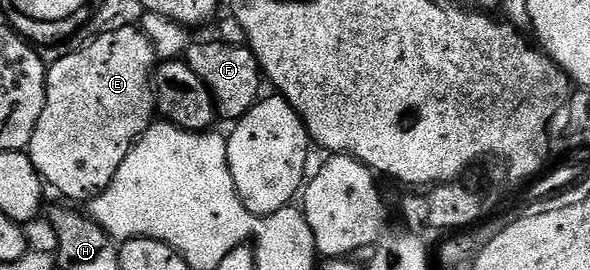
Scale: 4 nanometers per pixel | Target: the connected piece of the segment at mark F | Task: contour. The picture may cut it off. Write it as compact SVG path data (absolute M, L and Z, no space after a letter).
M212 40L212 42L192 41L188 45L185 60L189 64L189 68L193 68L193 72L197 72L197 76L201 76L205 88L209 88L220 119L238 120L245 116L261 98L259 62L247 46L230 46L218 40Z

